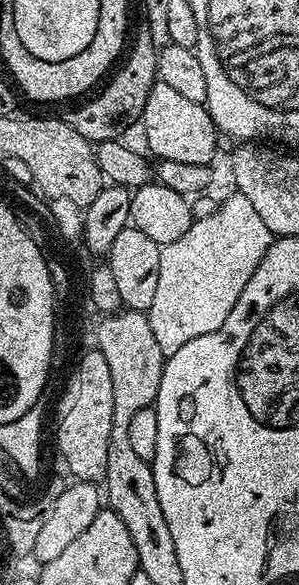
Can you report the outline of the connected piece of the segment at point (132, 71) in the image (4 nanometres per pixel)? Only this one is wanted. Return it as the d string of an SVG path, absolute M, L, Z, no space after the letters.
M139 22L132 35L132 46L129 49L128 66L125 70L120 67L113 72L113 76L118 79L118 83L110 79L114 87L106 83L101 88L98 99L87 98L79 111L74 111L68 115L68 122L80 137L84 137L89 143L95 145L106 142L109 139L117 140L122 137L130 126L137 124L144 113L144 105L148 101L148 93L154 87L158 77L158 52L152 41L150 26L146 22Z

